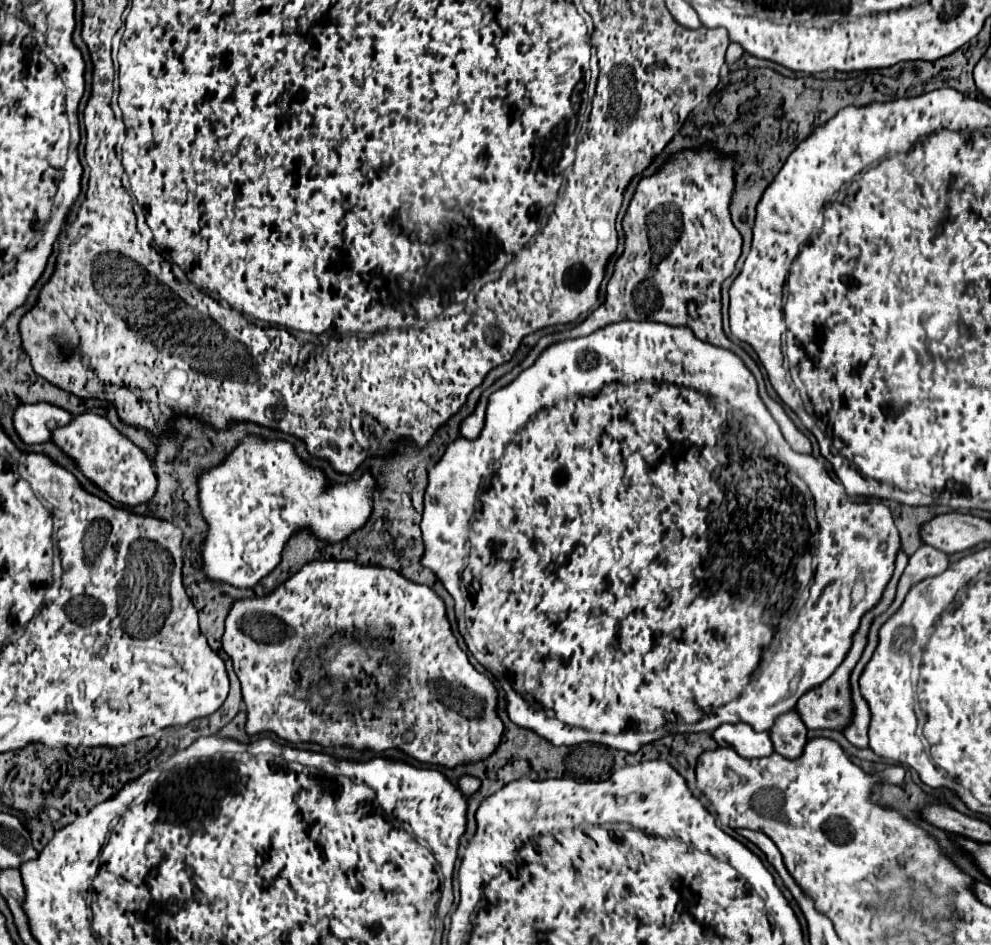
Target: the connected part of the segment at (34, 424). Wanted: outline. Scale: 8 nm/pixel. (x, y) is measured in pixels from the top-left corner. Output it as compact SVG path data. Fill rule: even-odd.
M37 402L37 404L21 404L15 410L13 424L17 434L25 444L43 444L51 440L51 430L47 422L55 420L57 426L67 426L75 416L55 404Z

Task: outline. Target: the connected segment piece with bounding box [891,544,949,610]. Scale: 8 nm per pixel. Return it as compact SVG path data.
M923 546L919 548L911 558L909 558L909 566L905 568L901 580L899 580L899 588L897 588L897 596L895 602L891 606L899 606L903 604L907 592L911 590L911 584L917 584L929 576L939 576L949 568L949 556L933 546Z

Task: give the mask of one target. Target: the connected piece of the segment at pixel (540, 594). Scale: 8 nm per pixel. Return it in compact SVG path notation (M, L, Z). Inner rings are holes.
M625 320L607 324L589 336L559 340L557 344L547 346L537 362L523 370L511 384L489 396L487 418L479 438L455 438L429 474L421 520L425 544L421 564L429 568L453 596L459 632L477 662L489 670L505 690L507 714L517 726L537 732L555 746L597 742L629 754L663 736L681 732L713 732L725 722L747 722L757 732L765 732L775 724L777 716L793 710L797 700L807 690L825 682L841 666L841 660L851 648L853 634L859 630L861 618L879 604L883 590L893 576L895 558L901 550L899 530L884 503L851 504L843 486L829 476L825 466L815 456L791 452L785 446L781 452L781 444L787 442L783 442L775 423L757 394L755 376L747 370L737 354L699 340L687 326L667 326L661 322ZM741 430L746 430L746 434L748 431L769 433L767 444L775 448L775 456L779 456L783 464L769 456L763 440L755 440L755 436L747 438L747 452L741 454L741 458L745 458L745 466L739 464ZM747 464L757 464L757 468L751 470L753 492L745 492ZM815 558L819 562L815 580L807 606L803 606L809 580L813 578ZM861 572L867 580L867 594L859 604L853 604L851 588ZM761 594L763 602L757 606ZM795 616L795 624L785 627L783 618L793 620Z

